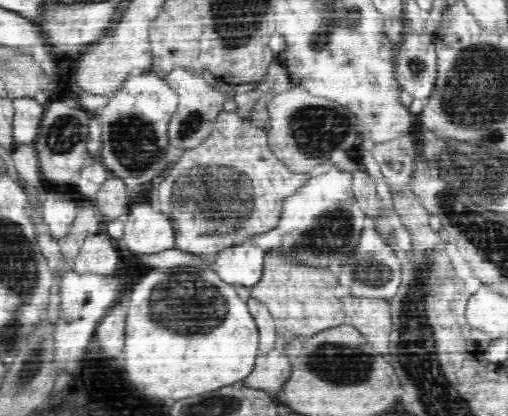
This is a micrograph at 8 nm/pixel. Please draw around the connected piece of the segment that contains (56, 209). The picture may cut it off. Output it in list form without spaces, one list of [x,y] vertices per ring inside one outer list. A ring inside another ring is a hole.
[[[50,192],[43,196],[41,209],[44,222],[50,229],[50,235],[59,242],[68,234],[69,226],[77,213],[76,204],[72,200],[64,200],[56,192]]]

